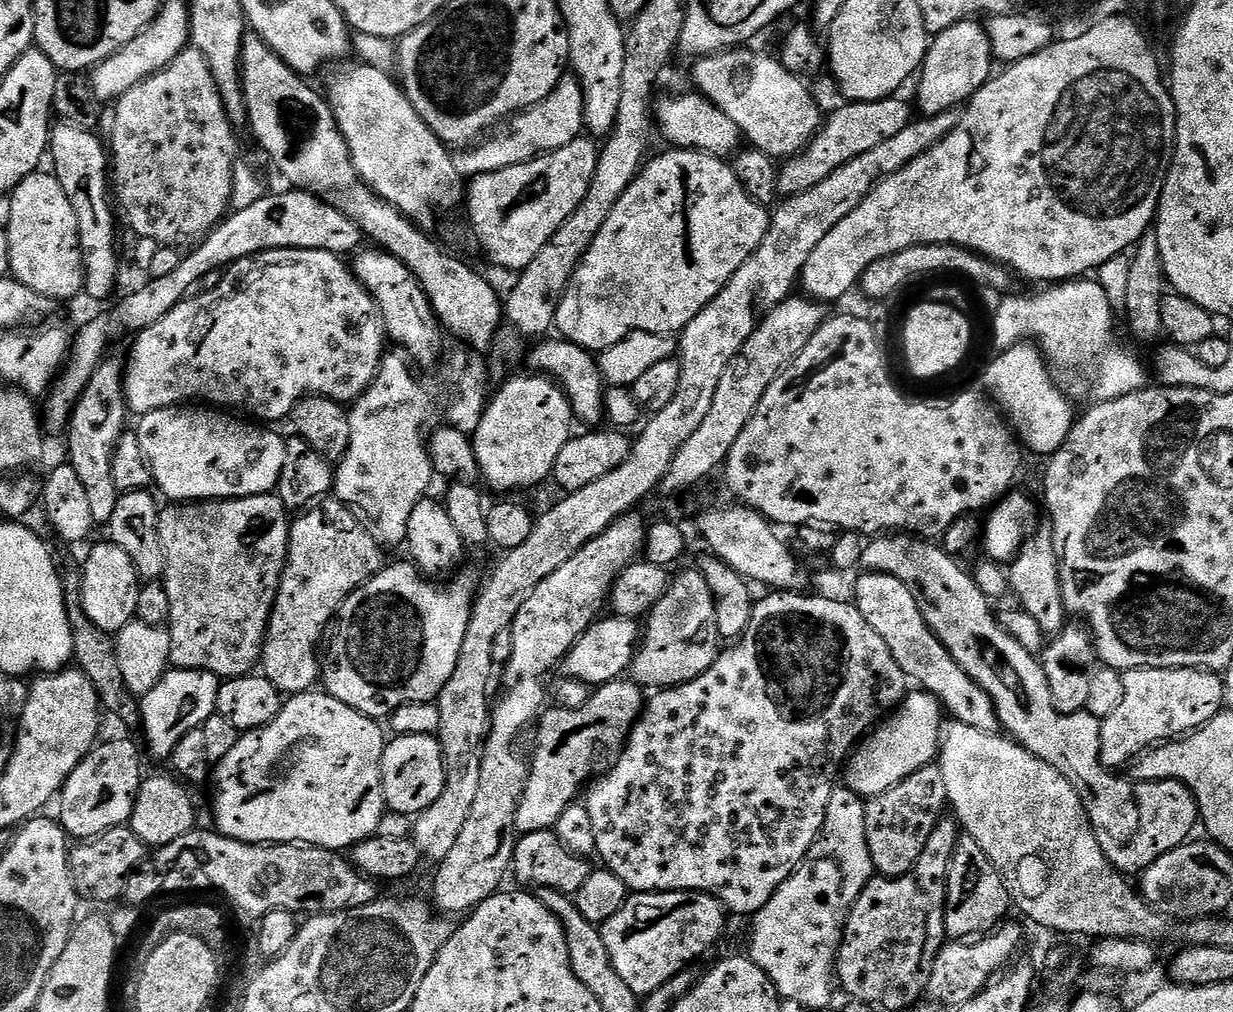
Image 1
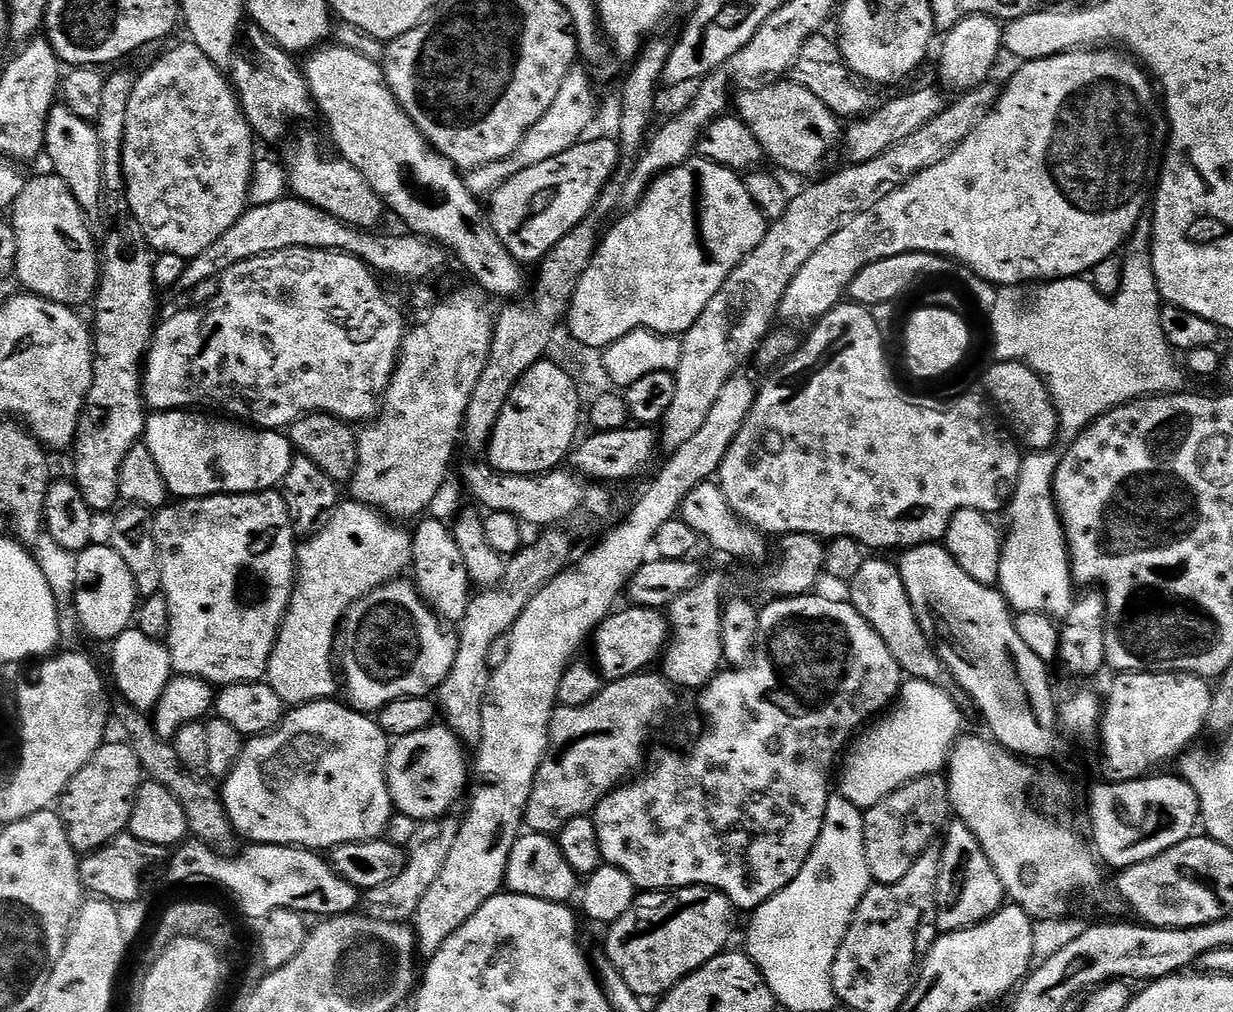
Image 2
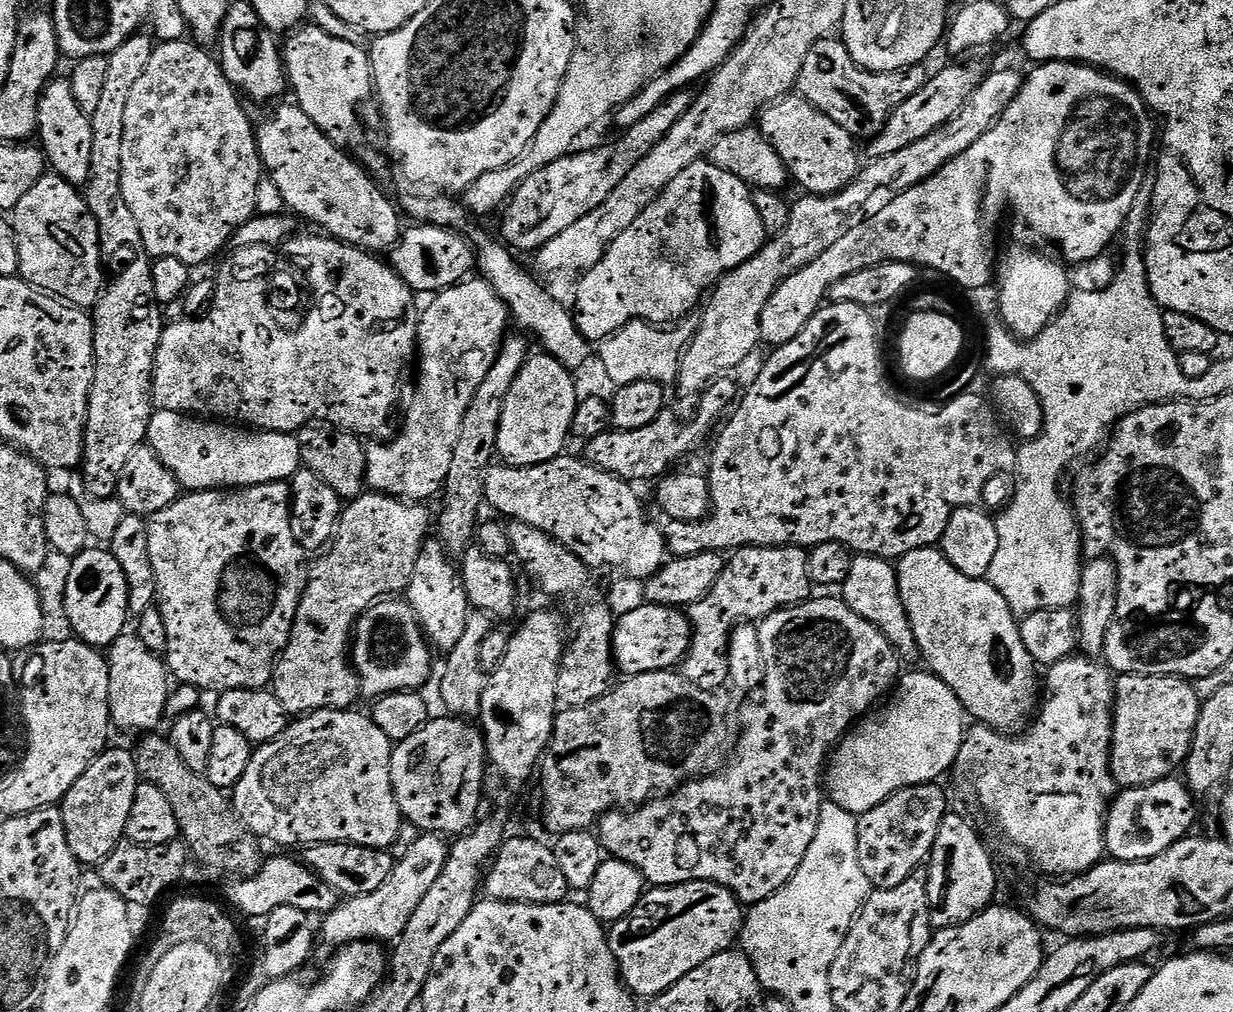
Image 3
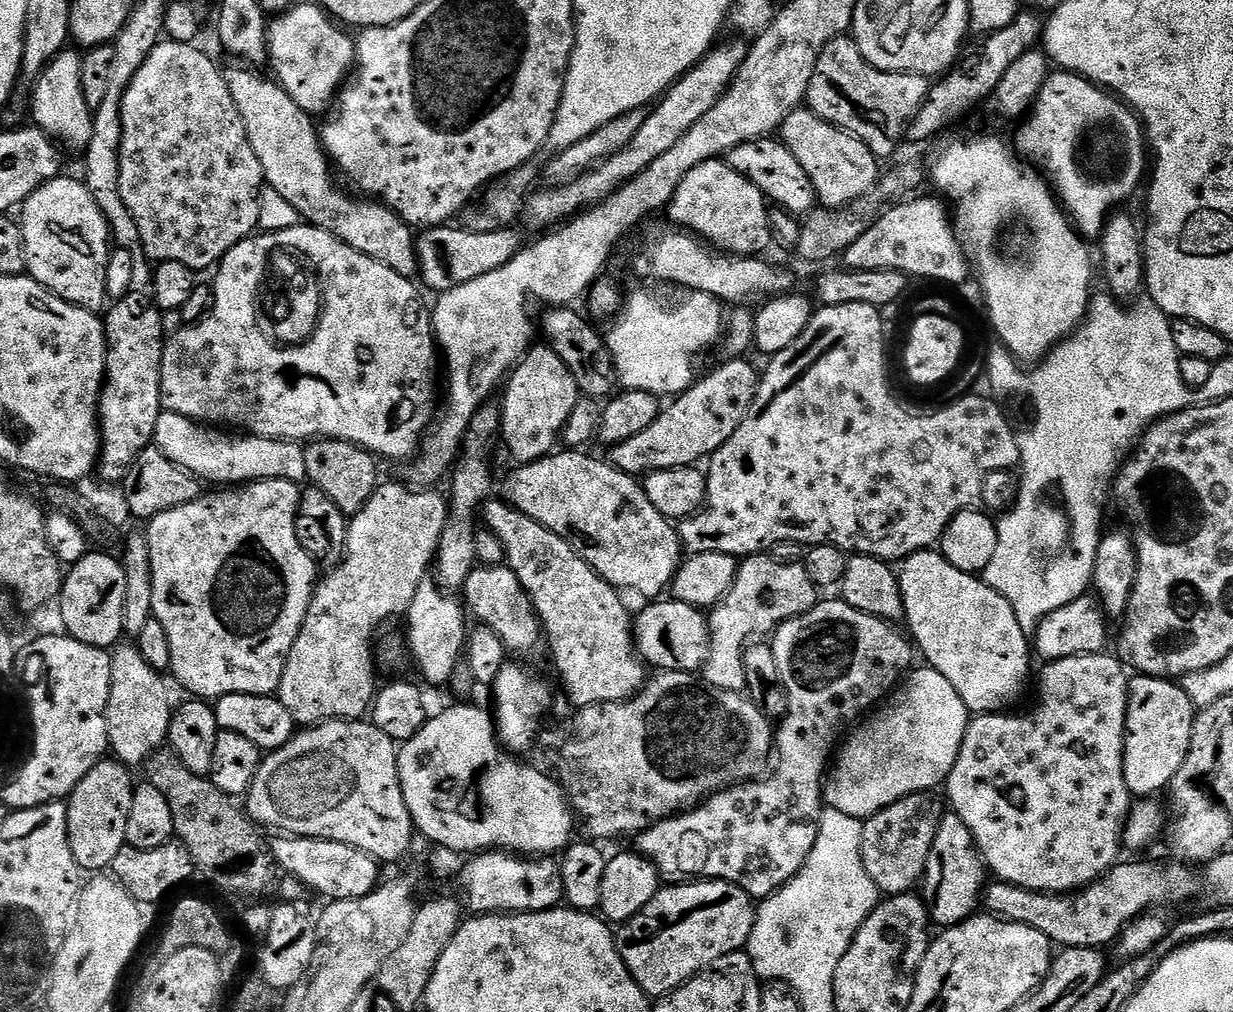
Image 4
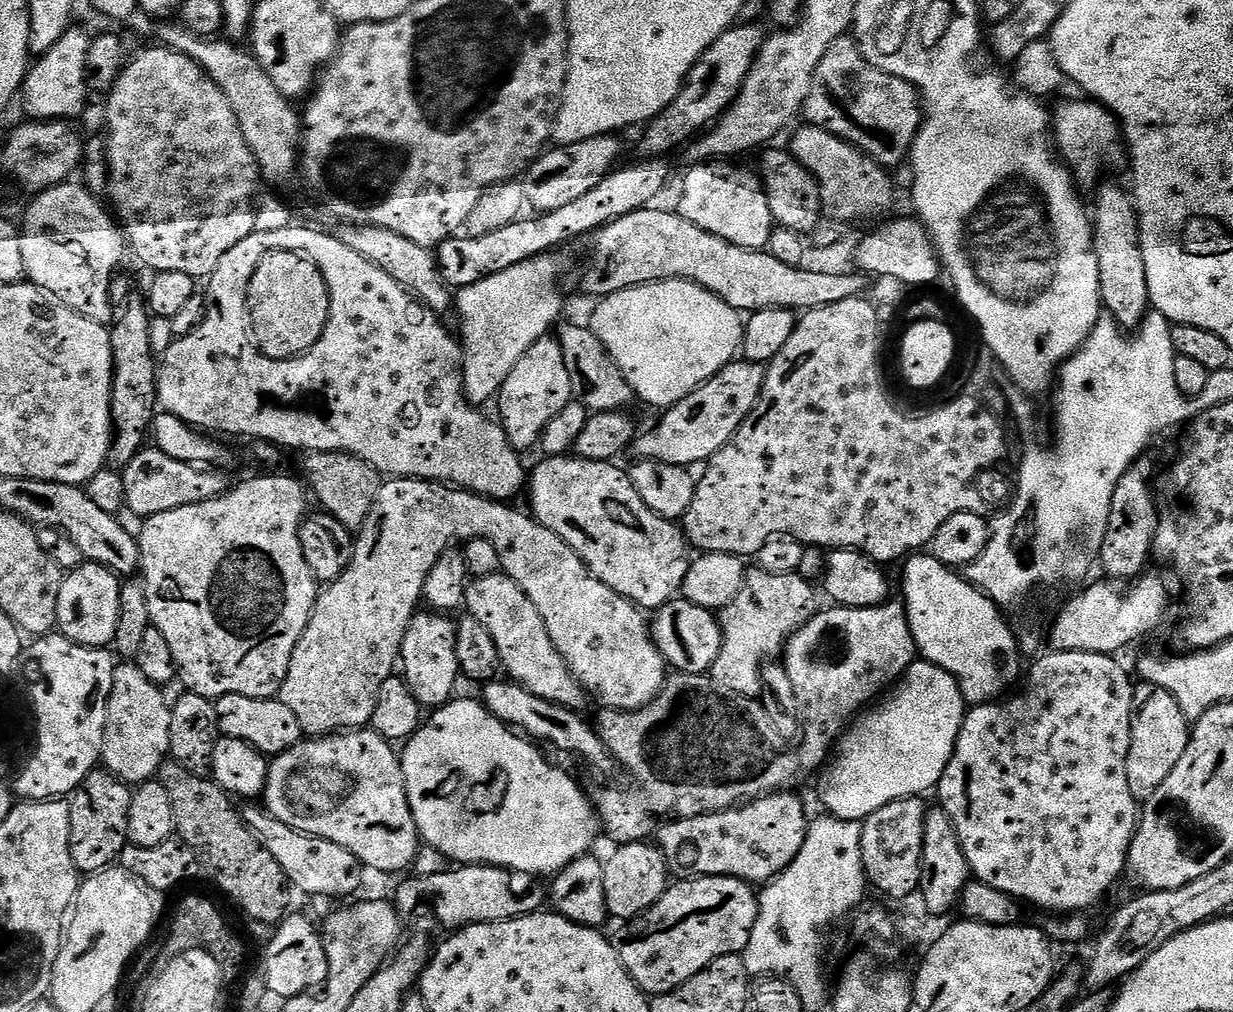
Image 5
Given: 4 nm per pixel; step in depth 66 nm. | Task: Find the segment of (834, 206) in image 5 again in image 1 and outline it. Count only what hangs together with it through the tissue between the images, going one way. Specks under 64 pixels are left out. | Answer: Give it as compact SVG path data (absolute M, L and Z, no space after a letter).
M741 46L727 52L717 52L715 56L702 56L695 61L696 84L695 91L707 96L722 114L727 114L738 126L741 137L748 140L757 152L765 152L777 162L783 162L789 156L796 156L808 147L808 143L815 138L822 123L820 108L807 88L805 81L794 75L786 66L782 66L775 55L767 56L764 52L747 52L747 47Z

